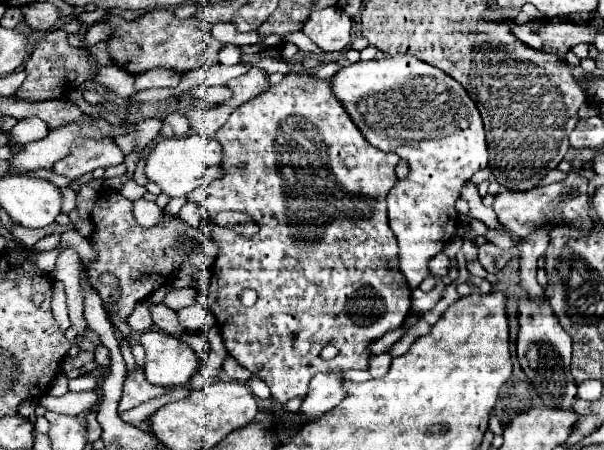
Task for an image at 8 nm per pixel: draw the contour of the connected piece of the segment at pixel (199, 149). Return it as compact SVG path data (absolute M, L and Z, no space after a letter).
M186 135L186 137L170 137L160 139L154 143L148 159L146 159L146 177L148 181L154 181L162 193L168 197L186 197L192 189L210 185L216 177L220 177L220 143L216 139L208 139L202 135Z

